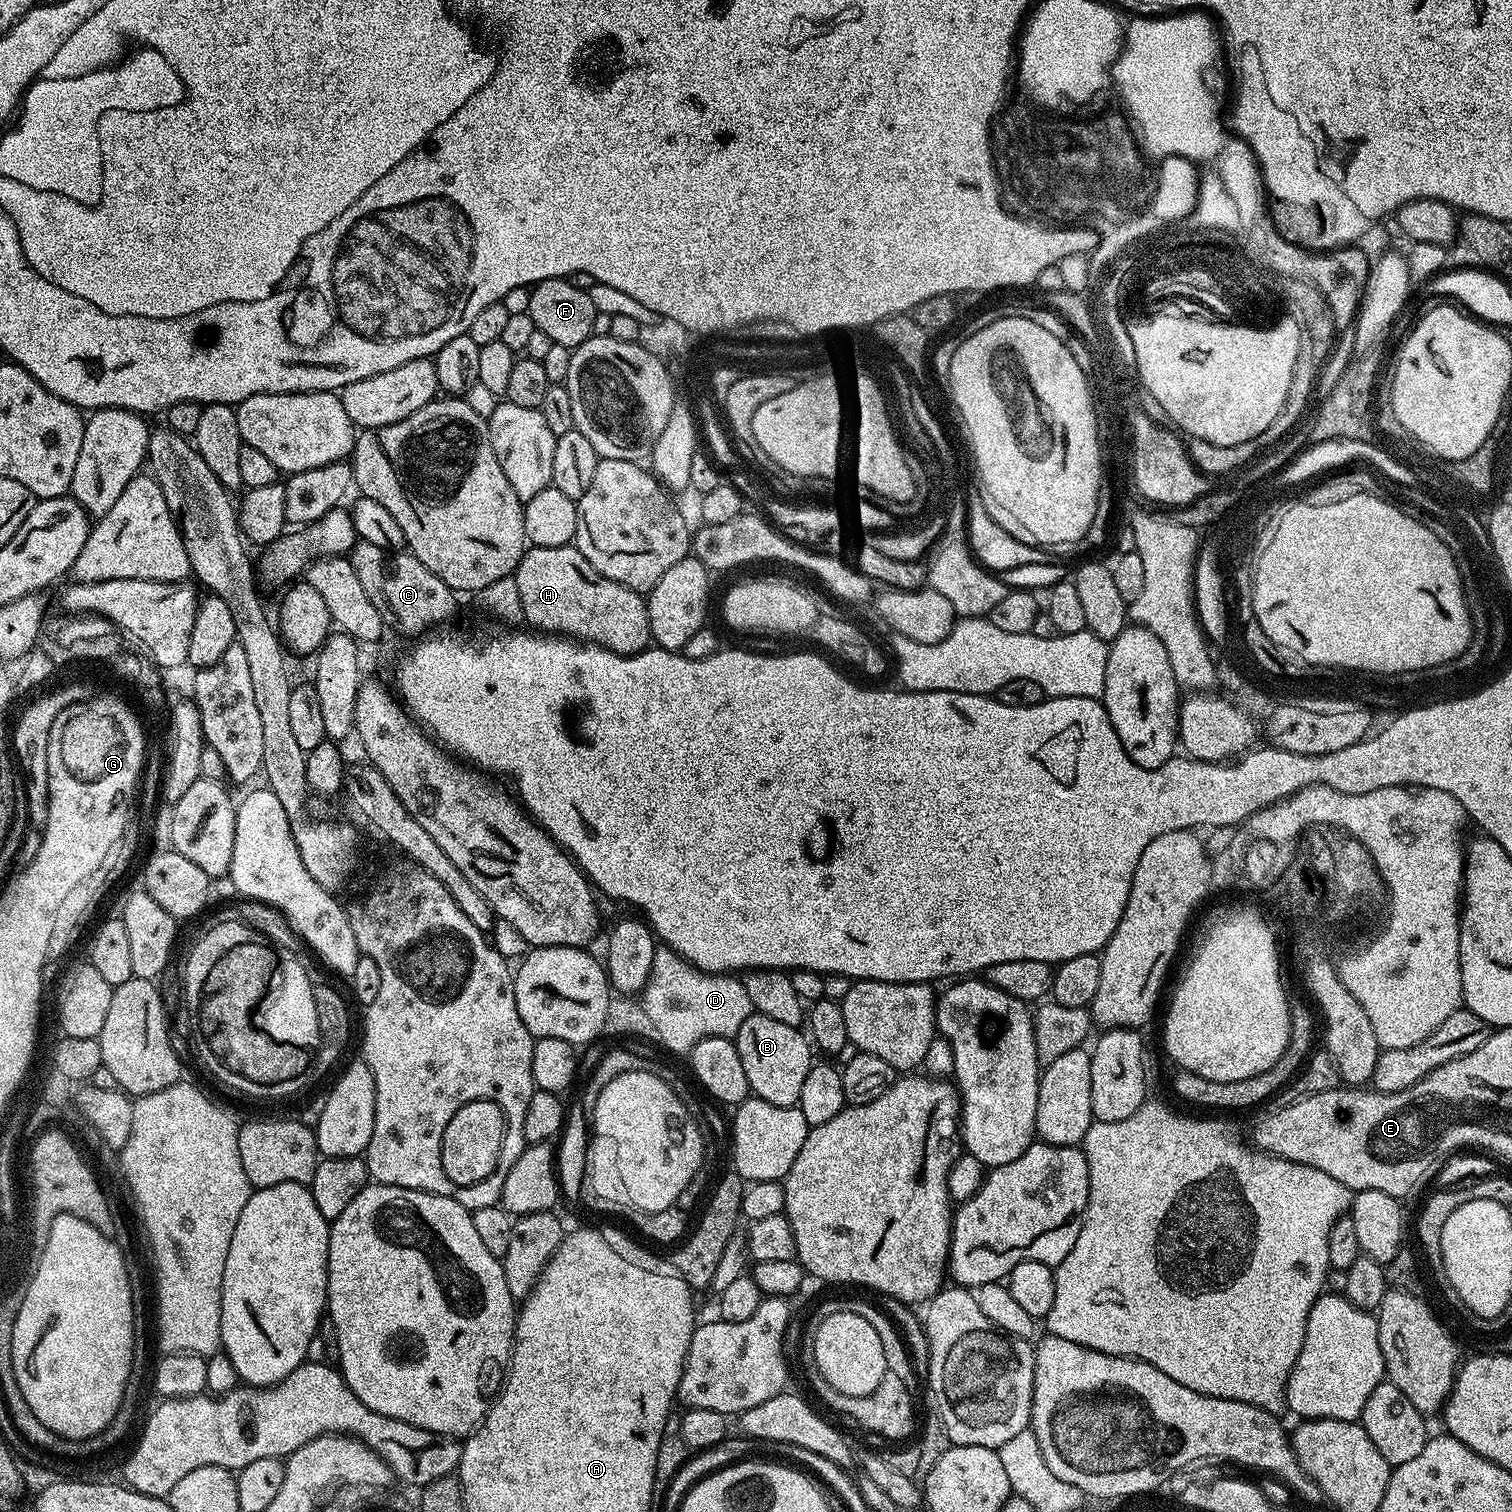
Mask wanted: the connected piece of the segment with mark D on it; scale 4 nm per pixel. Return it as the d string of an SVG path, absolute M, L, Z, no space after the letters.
M657 947L651 974L641 996L646 1010L659 1032L659 1043L672 1052L691 1053L702 1038L726 1036L735 1038L742 1022L754 1014L752 1003L744 989L743 979L732 974L709 974L688 964L669 948Z

